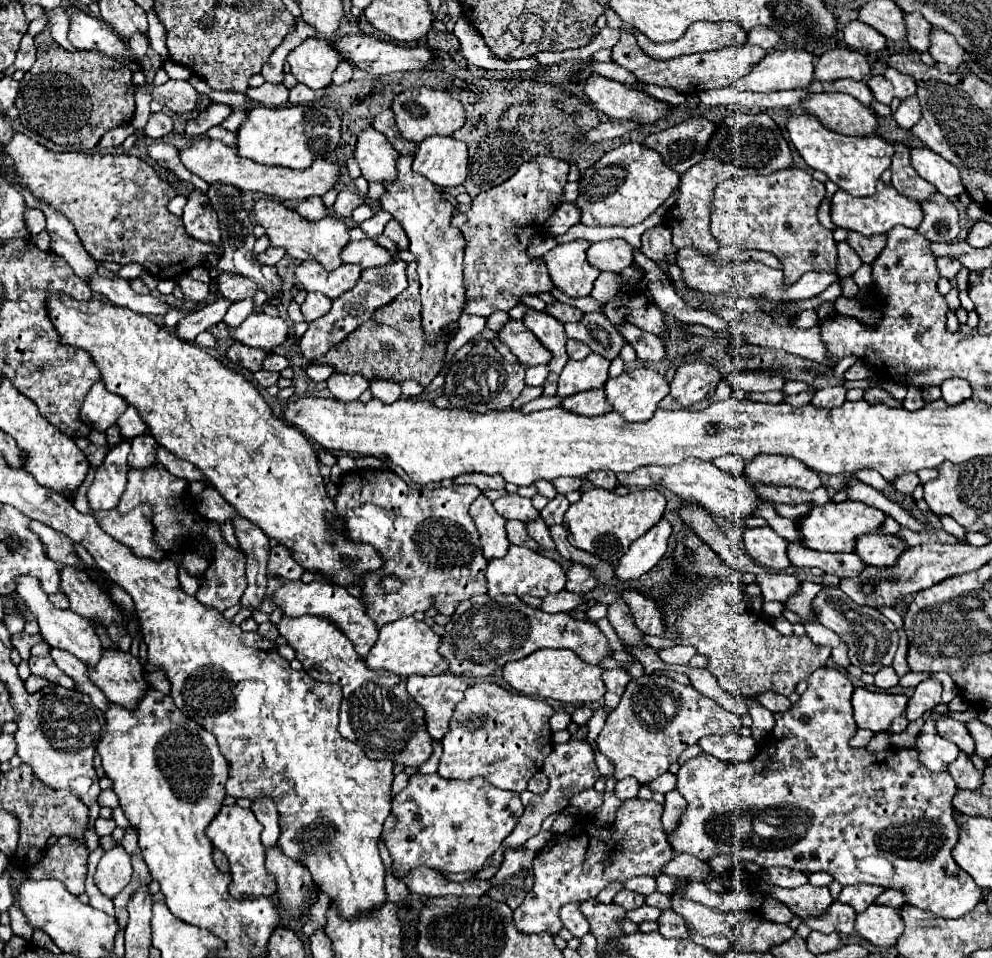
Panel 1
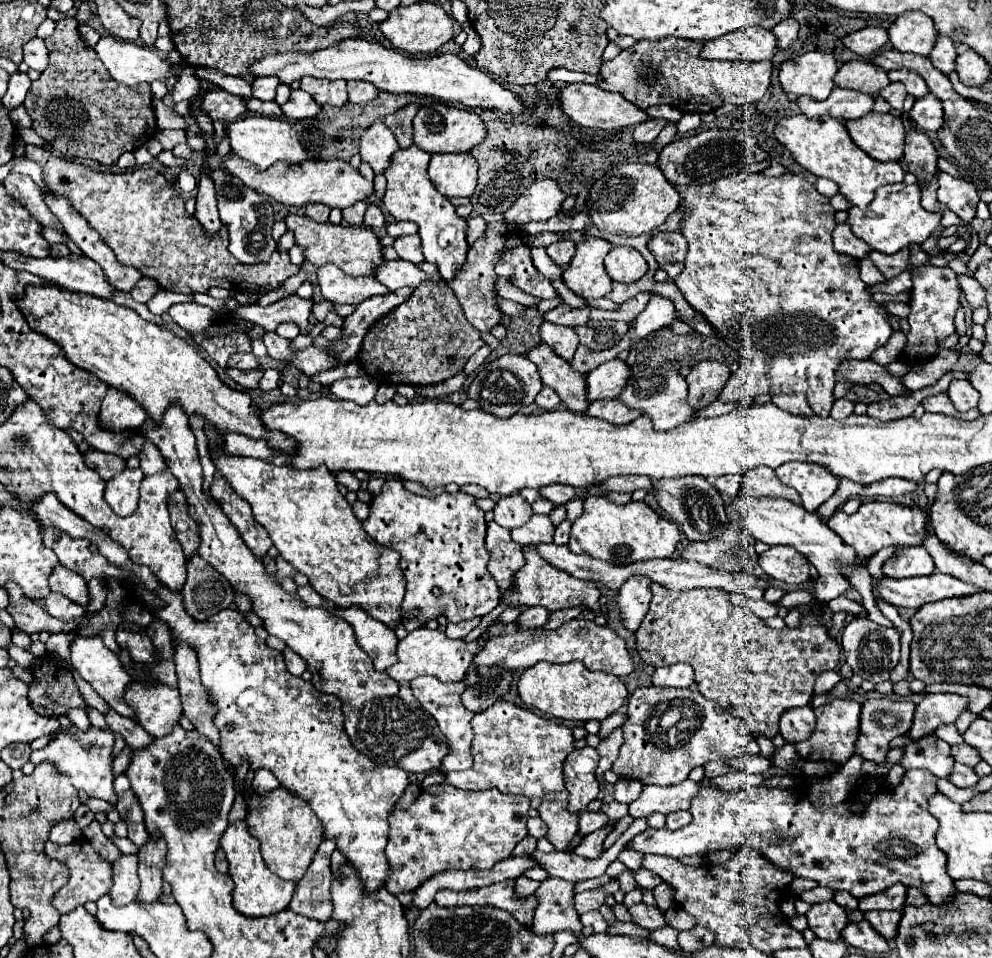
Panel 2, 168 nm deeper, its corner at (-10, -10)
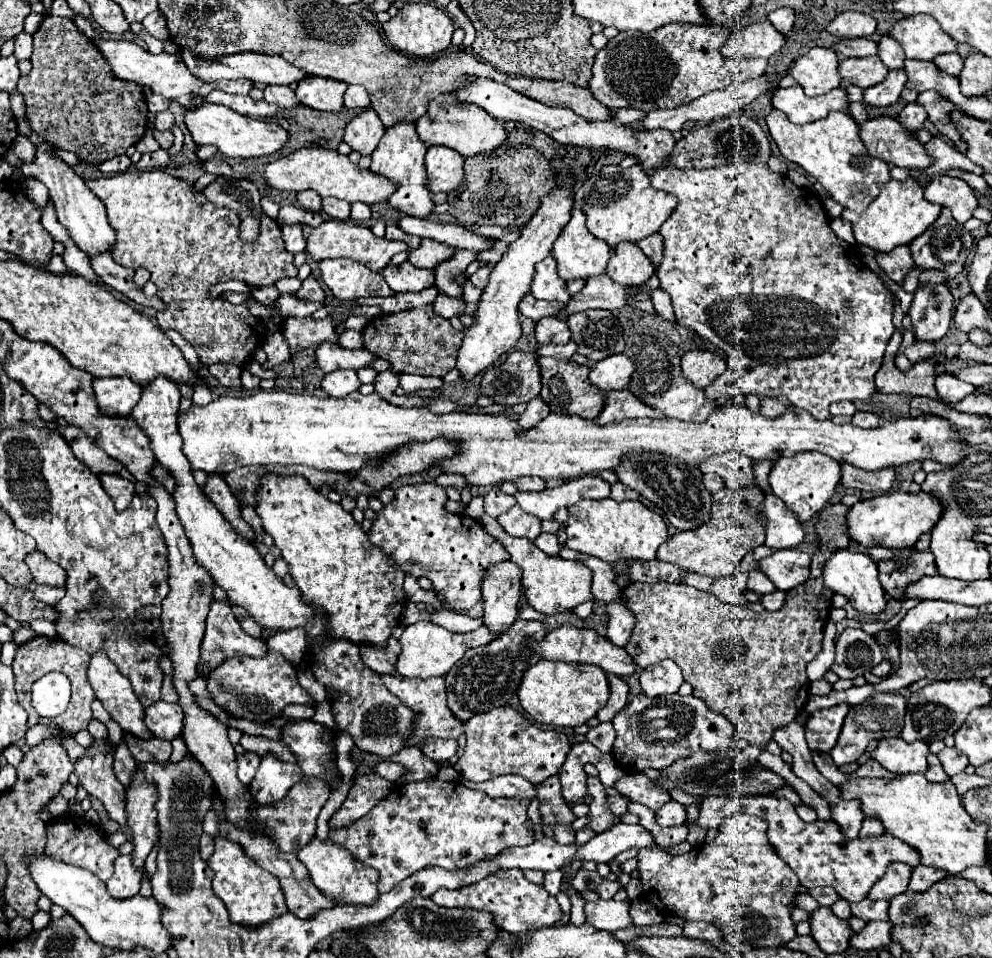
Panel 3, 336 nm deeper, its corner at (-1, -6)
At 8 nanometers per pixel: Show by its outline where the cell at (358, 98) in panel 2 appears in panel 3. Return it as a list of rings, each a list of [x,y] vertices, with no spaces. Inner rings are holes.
[[[348,86],[346,94],[344,94],[344,104],[346,108],[368,108],[370,106],[370,98],[364,86]]]

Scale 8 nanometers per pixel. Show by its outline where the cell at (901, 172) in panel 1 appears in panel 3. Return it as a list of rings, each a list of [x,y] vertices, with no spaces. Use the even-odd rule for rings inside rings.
[[[918,102],[906,104],[902,108],[902,112],[900,112],[900,124],[904,124],[910,132],[916,132],[924,124],[926,118],[928,118],[928,114],[926,114],[926,110]]]

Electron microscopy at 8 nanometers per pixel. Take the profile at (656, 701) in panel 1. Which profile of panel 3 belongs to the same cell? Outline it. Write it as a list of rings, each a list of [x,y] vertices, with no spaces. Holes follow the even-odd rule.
[[[638,694],[626,704],[612,720],[616,730],[614,758],[622,764],[624,772],[644,772],[648,768],[666,768],[676,758],[686,758],[698,750],[722,752],[730,748],[734,738],[732,722],[712,712],[700,698],[668,694],[666,698],[644,698]]]

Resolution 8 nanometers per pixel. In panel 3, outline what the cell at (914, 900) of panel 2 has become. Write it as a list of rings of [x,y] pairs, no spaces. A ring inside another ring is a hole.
[[[916,866],[914,872],[912,872],[912,880],[910,880],[910,890],[928,890],[934,882],[946,878],[948,872],[942,870],[942,868],[936,868],[936,866]]]

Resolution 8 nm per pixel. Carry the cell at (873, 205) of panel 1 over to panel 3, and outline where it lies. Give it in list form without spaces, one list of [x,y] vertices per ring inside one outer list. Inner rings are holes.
[[[906,178],[886,182],[878,198],[862,214],[856,214],[854,210],[844,210],[842,218],[852,224],[854,238],[862,246],[870,246],[876,252],[890,252],[896,246],[910,244],[914,238],[918,238],[928,226],[934,224],[934,220],[940,216],[940,210],[942,206],[930,204],[924,198],[924,188],[914,178]]]

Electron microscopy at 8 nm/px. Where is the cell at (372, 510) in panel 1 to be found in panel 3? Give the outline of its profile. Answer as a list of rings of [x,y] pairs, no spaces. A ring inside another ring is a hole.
[[[438,484],[402,486],[396,490],[396,500],[378,512],[368,536],[370,542],[390,554],[396,566],[406,574],[412,574],[414,578],[428,576],[446,610],[480,618],[484,610],[480,586],[486,576],[486,568],[510,560],[510,554],[494,536],[482,530],[478,520],[446,512],[446,500],[446,488]]]

